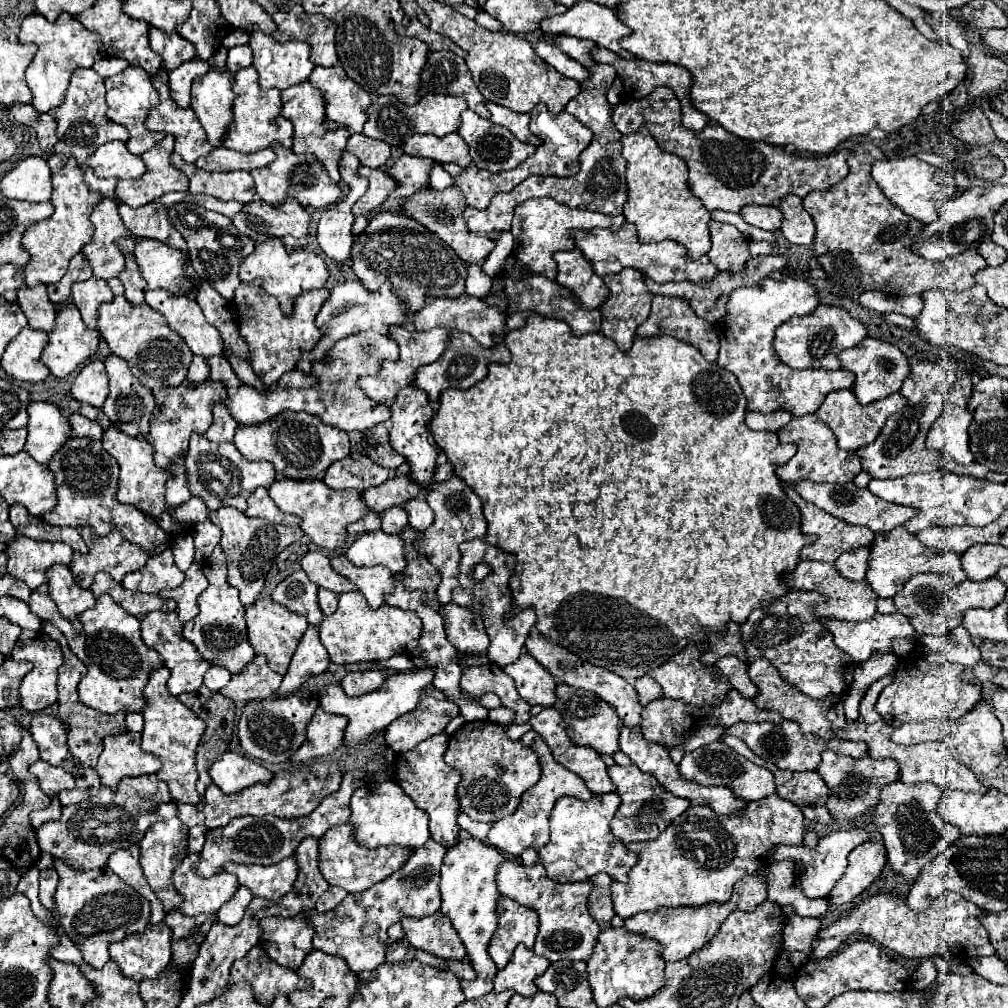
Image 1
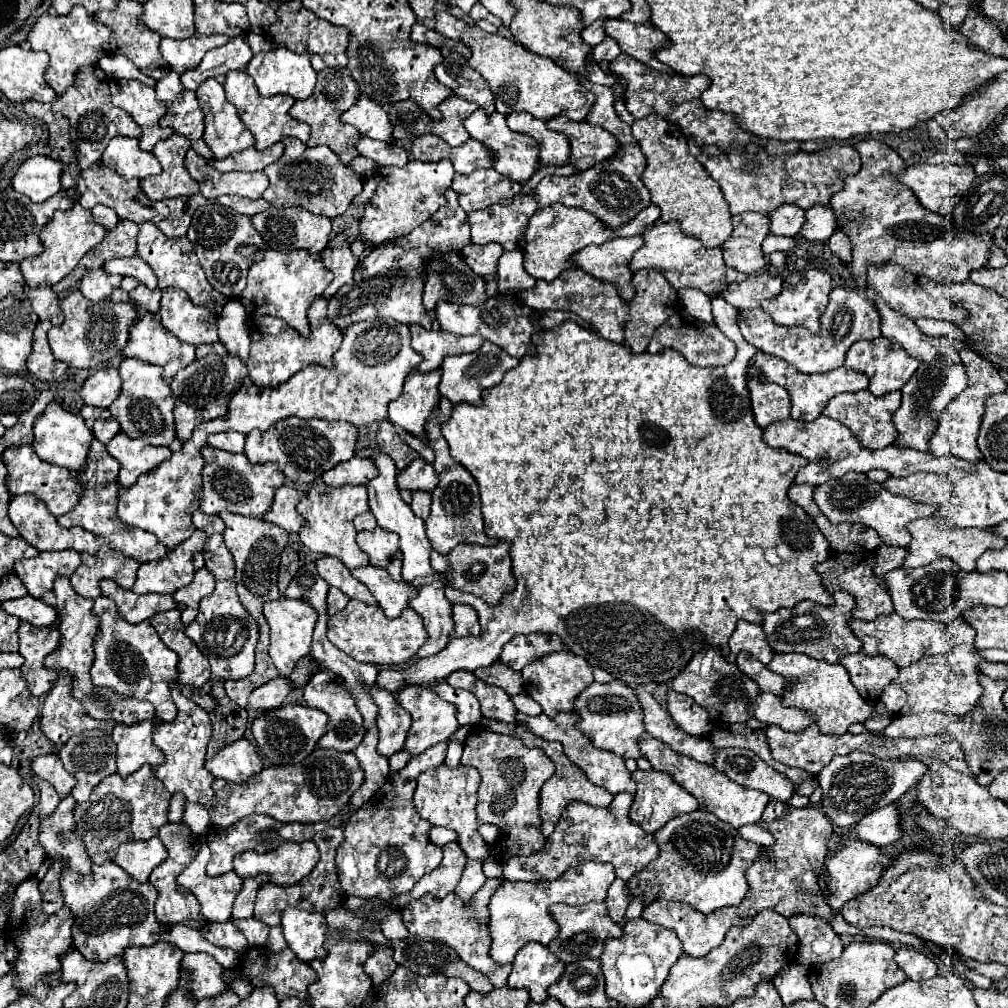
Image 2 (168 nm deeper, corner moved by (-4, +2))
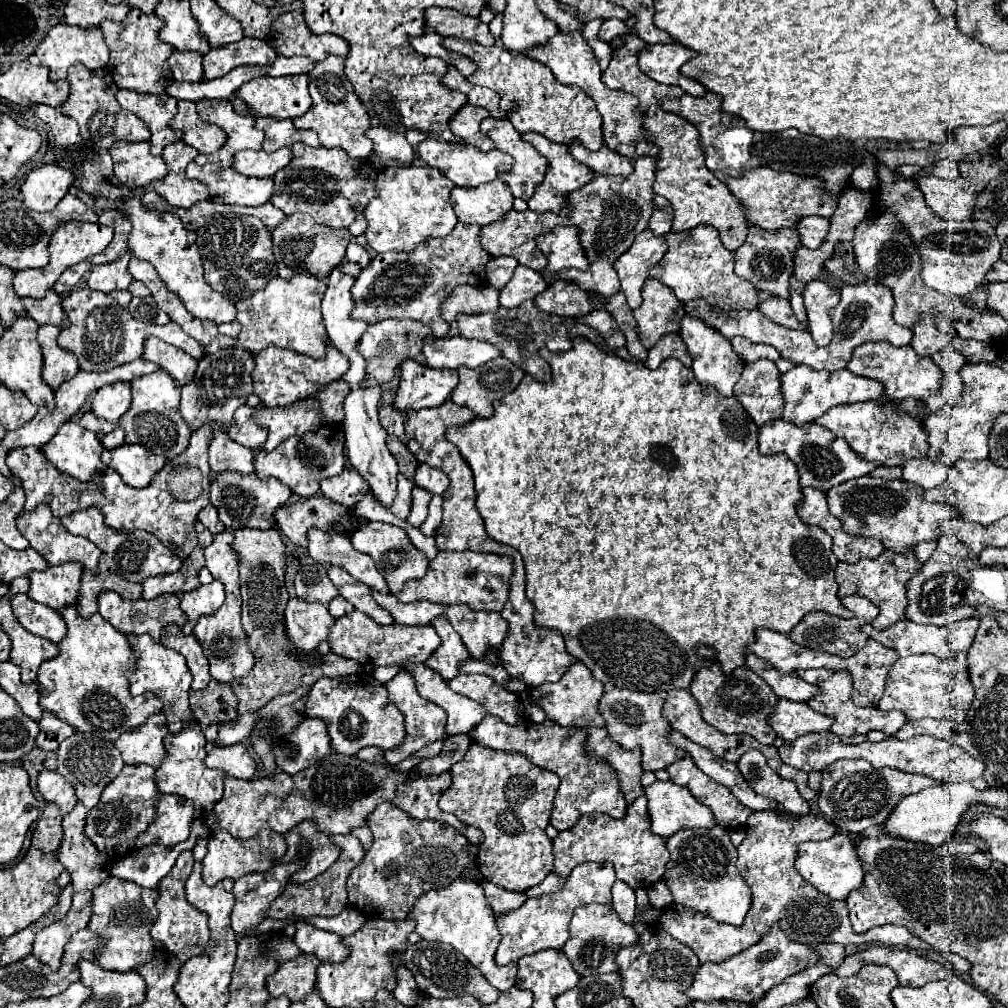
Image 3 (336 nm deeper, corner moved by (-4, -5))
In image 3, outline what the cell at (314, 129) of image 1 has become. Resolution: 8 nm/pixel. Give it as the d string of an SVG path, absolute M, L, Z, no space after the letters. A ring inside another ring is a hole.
M332 55L324 61L318 61L314 69L308 73L308 77L312 107L308 113L294 119L294 127L316 131L324 147L340 147L348 151L348 155L352 155L354 159L368 157L372 151L372 141L366 137L366 131L370 129L370 117L364 111L360 99L356 99L356 93L352 91L352 85L344 75L344 59Z

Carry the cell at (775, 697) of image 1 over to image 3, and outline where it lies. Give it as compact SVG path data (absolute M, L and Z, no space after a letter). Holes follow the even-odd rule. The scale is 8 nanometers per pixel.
M808 669L808 671L796 671L796 675L800 675L804 681L814 683L820 687L820 695L816 695L814 699L808 701L808 705L818 711L818 713L828 713L834 717L834 725L832 725L832 733L836 735L866 735L868 731L882 731L888 737L892 737L908 719L902 711L880 711L880 709L862 709L856 707L852 703L852 679L850 675L838 673L838 671L824 671L824 669Z

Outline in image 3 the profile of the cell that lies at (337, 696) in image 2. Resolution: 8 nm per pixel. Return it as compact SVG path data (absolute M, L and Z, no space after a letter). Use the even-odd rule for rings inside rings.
M354 673L348 677L320 677L316 685L310 691L308 703L306 703L306 715L308 717L318 717L328 725L328 733L332 737L332 749L336 753L344 755L356 755L364 747L380 747L380 749L392 749L400 745L404 739L404 717L396 707L392 707L392 701L386 697L388 693L384 691L384 685L378 683L370 673Z

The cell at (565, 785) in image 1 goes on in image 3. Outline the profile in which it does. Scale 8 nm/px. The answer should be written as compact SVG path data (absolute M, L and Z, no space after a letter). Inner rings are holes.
M486 715L480 721L480 725L470 733L470 737L480 745L496 751L520 753L538 767L556 773L562 779L554 799L554 811L550 817L550 823L558 831L574 827L582 815L590 813L606 813L614 819L622 819L626 815L628 803L622 795L616 771L606 759L592 757L586 753L588 735L584 733L582 727L562 727L550 719L546 719L544 723L534 723L528 719L520 725L508 725L492 715Z

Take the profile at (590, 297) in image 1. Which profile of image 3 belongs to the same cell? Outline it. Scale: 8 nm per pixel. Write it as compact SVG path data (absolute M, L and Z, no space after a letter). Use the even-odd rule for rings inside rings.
M644 229L636 235L634 245L614 263L616 273L622 283L622 291L632 309L642 303L642 285L648 279L648 271L664 257L668 243L664 235L654 235L650 229Z

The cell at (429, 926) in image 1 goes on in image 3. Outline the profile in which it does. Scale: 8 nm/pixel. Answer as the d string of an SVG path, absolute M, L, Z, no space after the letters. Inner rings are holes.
M456 879L446 889L428 891L420 903L412 909L410 919L416 921L416 933L426 941L442 941L452 945L456 951L460 951L474 967L482 971L482 975L498 989L508 991L516 983L518 965L510 963L506 967L498 967L494 963L494 953L500 943L500 931L496 927L496 917L492 911L488 911L488 901L484 899L484 889L476 881Z

